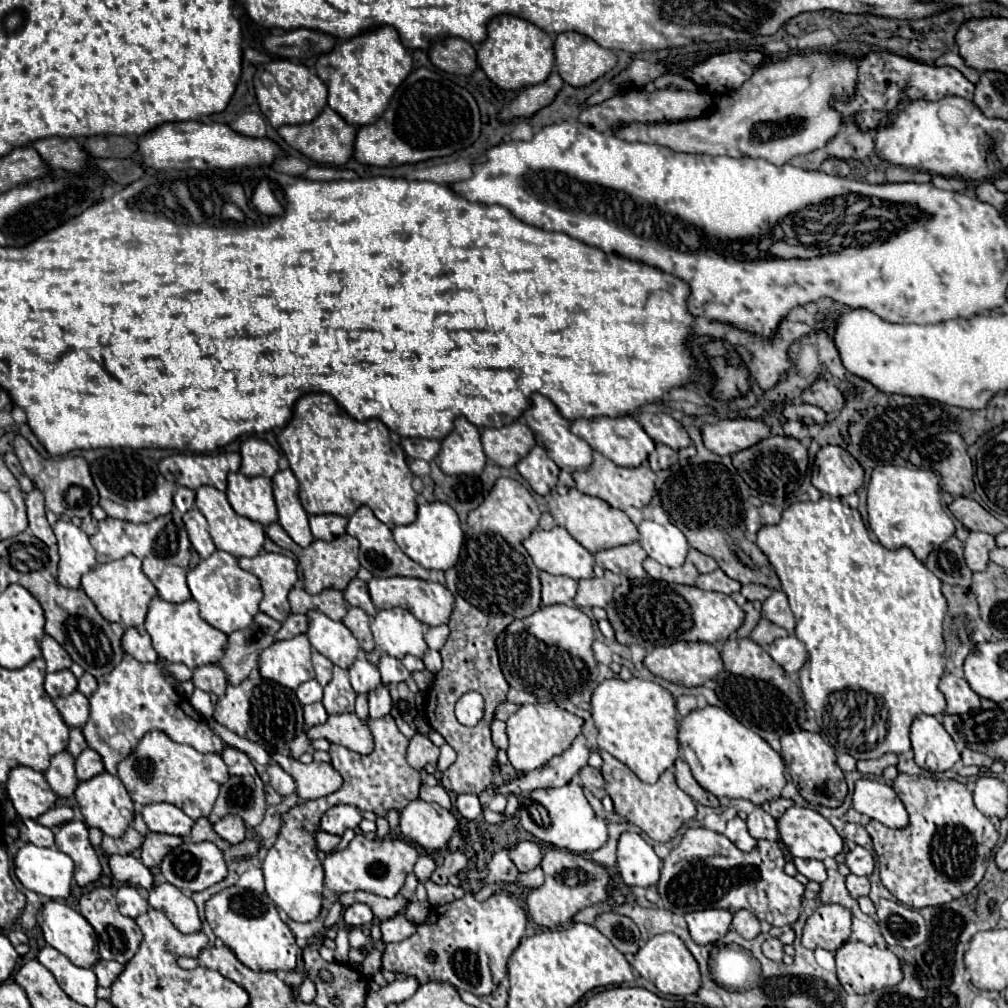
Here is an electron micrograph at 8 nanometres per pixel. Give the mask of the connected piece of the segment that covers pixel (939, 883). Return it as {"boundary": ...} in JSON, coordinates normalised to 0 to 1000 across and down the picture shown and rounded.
{"boundary":[[[892,766],[886,774],[886,784],[900,802],[902,817],[898,821],[880,821],[872,815],[858,819],[866,831],[878,881],[904,901],[939,897],[963,885],[977,867],[977,855],[991,833],[991,825],[967,802],[959,780],[949,774],[928,774]]]}

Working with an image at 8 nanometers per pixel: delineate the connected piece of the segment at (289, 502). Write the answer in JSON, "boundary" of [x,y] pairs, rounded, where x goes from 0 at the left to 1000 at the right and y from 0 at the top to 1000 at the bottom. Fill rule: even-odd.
{"boundary":[[[287,464],[277,466],[271,472],[271,490],[277,506],[277,520],[281,526],[297,542],[307,542],[311,538],[311,530],[307,526],[305,508],[297,498],[297,478]]]}

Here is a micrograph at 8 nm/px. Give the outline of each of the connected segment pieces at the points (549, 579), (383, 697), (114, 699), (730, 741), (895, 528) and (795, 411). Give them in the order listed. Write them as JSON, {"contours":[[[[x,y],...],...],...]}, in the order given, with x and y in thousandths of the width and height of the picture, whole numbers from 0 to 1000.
{"contours":[[[[537,567],[537,581],[539,599],[563,599],[572,589],[572,577],[564,571],[549,571],[545,567]]],[[[376,681],[374,685],[366,687],[366,712],[384,710],[388,704],[388,690],[384,681]]],[[[124,649],[120,659],[114,661],[108,669],[100,671],[96,677],[98,683],[88,692],[90,710],[82,720],[82,730],[88,742],[92,742],[100,750],[108,768],[114,770],[116,758],[124,750],[128,750],[132,742],[136,742],[146,726],[152,724],[160,724],[170,734],[188,738],[197,746],[221,746],[223,736],[205,720],[205,716],[197,708],[184,700],[184,694],[174,687],[174,681],[178,677],[164,671],[158,659],[142,659],[136,657],[132,651]]],[[[711,700],[688,704],[674,716],[674,738],[688,772],[711,792],[737,792],[747,798],[767,796],[779,780],[775,750],[747,724]]],[[[870,462],[860,484],[862,522],[878,544],[900,542],[918,558],[926,544],[932,544],[947,530],[945,516],[938,510],[932,490],[932,474],[928,468],[901,462]]],[[[779,401],[777,413],[783,417],[795,417],[801,423],[816,423],[820,419],[820,411],[805,401]]]]}

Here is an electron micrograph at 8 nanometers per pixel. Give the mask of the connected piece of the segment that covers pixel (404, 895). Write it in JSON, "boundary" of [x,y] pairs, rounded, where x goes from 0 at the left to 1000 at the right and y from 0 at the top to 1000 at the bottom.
{"boundary":[[[406,867],[406,871],[402,873],[402,879],[390,891],[370,889],[368,885],[344,885],[344,887],[336,887],[336,895],[342,901],[350,899],[354,895],[360,895],[370,903],[370,907],[376,913],[386,913],[386,911],[394,909],[404,899],[404,895],[408,895],[408,891],[412,889],[412,879],[414,879],[414,871],[412,871],[412,867]]]}

